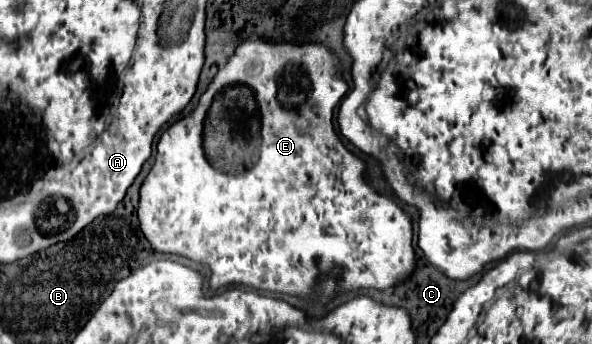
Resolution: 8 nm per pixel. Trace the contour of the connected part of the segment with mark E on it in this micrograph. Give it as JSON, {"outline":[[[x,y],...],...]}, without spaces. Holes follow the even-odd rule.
{"outline":[[[252,37],[250,41],[244,41],[234,55],[228,59],[228,65],[224,69],[220,69],[220,73],[214,77],[214,81],[210,83],[210,87],[206,89],[206,93],[200,97],[198,107],[184,119],[176,121],[174,125],[170,125],[162,137],[158,139],[156,145],[156,161],[146,177],[146,181],[140,187],[140,209],[138,209],[138,219],[140,219],[140,229],[144,231],[146,239],[152,243],[154,251],[162,251],[162,253],[178,253],[184,255],[192,261],[202,263],[204,267],[210,269],[210,287],[218,289],[224,285],[248,285],[248,287],[256,287],[262,291],[272,291],[272,293],[286,293],[286,295],[306,295],[308,291],[314,291],[316,285],[316,277],[324,273],[324,269],[328,269],[328,265],[344,265],[344,289],[388,289],[398,281],[404,281],[412,269],[414,269],[414,249],[412,249],[412,223],[410,223],[410,215],[406,215],[397,201],[391,196],[376,191],[368,181],[364,181],[364,163],[354,157],[338,139],[338,135],[334,133],[334,125],[332,125],[332,115],[334,115],[334,107],[338,105],[338,101],[344,97],[344,93],[348,91],[348,85],[342,77],[336,77],[336,59],[330,55],[330,51],[324,45],[288,45],[288,43],[280,43],[280,45],[270,45],[258,37]],[[228,85],[250,85],[260,113],[262,113],[262,145],[260,145],[260,159],[254,165],[254,169],[250,169],[244,175],[226,175],[220,173],[218,169],[212,169],[212,165],[206,161],[204,149],[202,149],[202,129],[204,129],[204,117],[212,105],[212,99],[216,97],[216,93],[220,91],[220,87],[228,87]]]}

